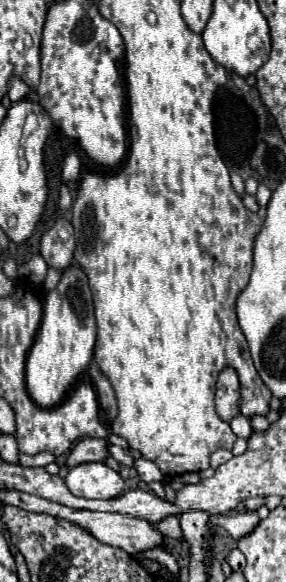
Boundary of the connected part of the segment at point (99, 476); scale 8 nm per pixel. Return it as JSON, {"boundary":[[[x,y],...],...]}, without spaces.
{"boundary":[[[82,463],[70,469],[66,485],[82,499],[114,499],[124,491],[124,479],[106,463]]]}

